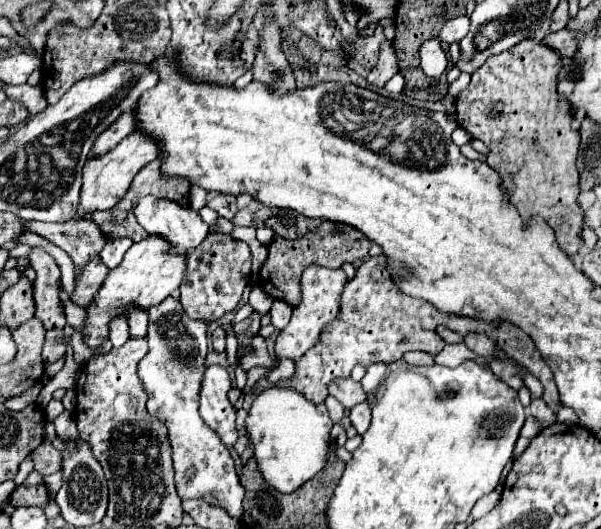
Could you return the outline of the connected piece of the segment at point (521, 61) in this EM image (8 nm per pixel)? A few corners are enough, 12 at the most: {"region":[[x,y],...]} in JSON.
{"region":[[538,39],[490,57],[456,121],[522,221],[584,245],[580,133]]}

